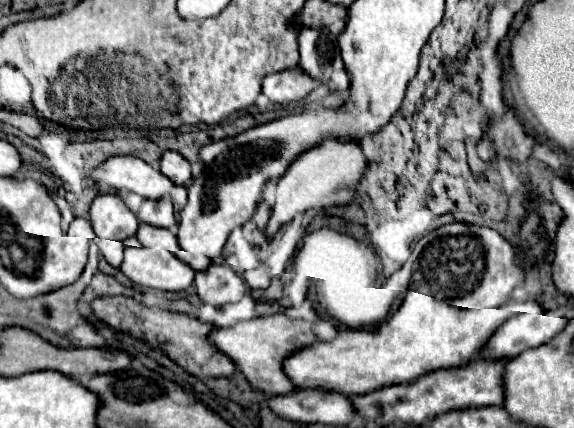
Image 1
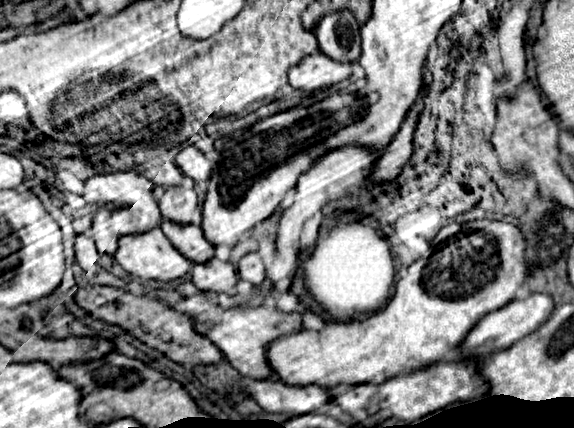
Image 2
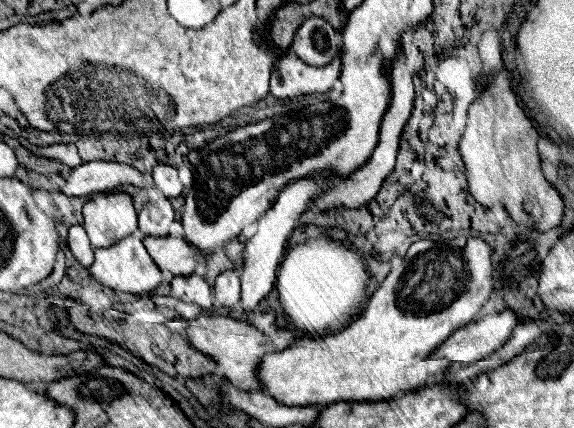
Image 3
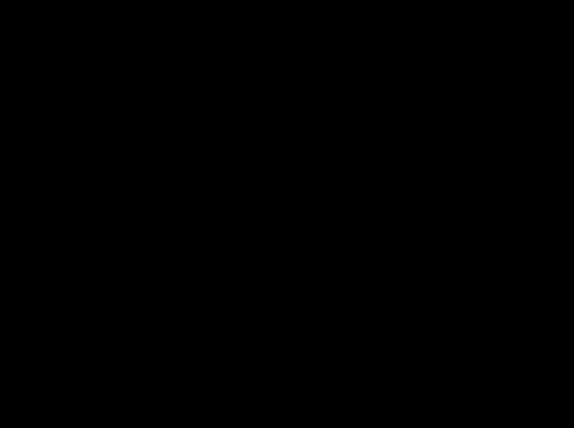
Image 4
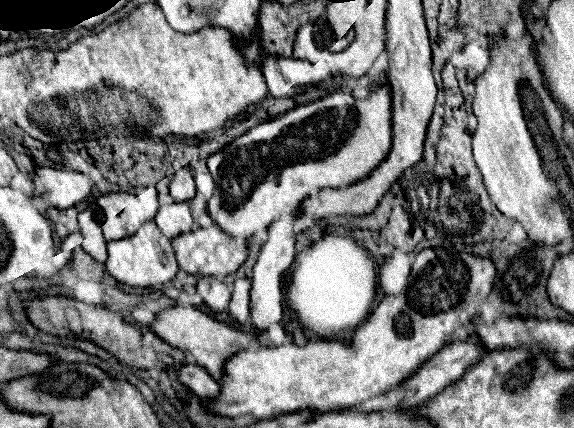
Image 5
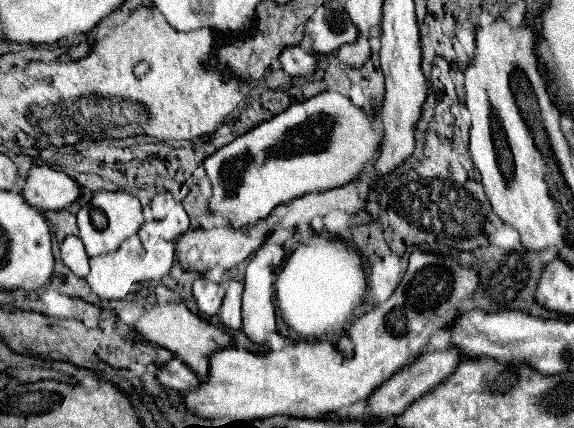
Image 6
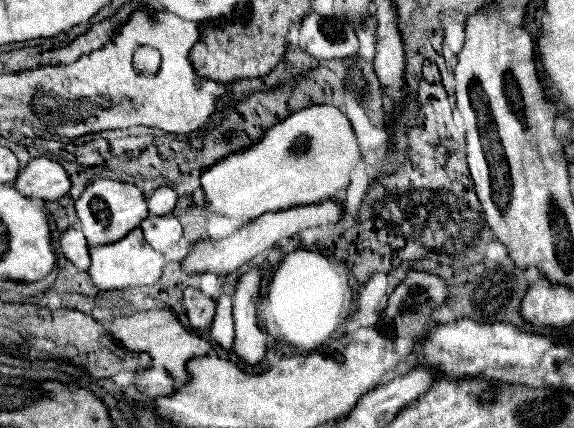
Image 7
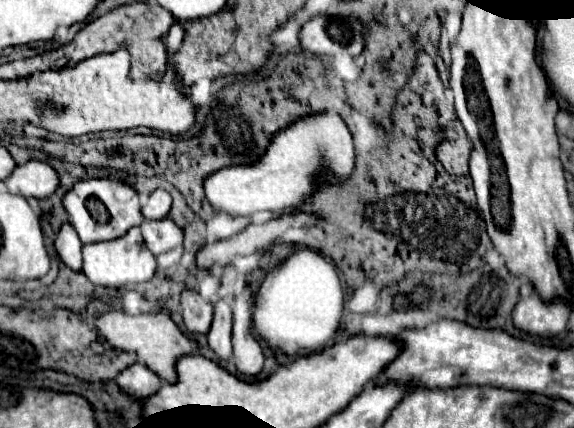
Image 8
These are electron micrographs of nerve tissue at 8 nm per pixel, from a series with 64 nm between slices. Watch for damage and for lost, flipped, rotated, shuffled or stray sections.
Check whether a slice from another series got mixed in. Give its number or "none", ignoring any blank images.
none

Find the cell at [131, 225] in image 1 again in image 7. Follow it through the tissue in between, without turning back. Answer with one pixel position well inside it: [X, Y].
[108, 210]

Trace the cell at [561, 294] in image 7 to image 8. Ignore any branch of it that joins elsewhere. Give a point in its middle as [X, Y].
[536, 317]

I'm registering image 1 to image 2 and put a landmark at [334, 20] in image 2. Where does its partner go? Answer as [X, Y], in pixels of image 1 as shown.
[312, 30]

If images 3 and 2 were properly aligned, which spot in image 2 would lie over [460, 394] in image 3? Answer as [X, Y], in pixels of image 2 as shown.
[456, 381]

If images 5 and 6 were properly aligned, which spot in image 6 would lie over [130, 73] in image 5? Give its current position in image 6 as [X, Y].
[133, 76]

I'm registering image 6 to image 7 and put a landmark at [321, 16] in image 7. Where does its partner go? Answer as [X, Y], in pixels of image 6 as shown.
[327, 7]

